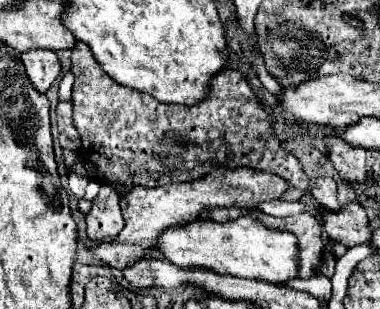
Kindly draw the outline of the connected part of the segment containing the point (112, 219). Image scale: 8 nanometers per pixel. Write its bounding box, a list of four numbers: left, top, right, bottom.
[87,194,125,240]

